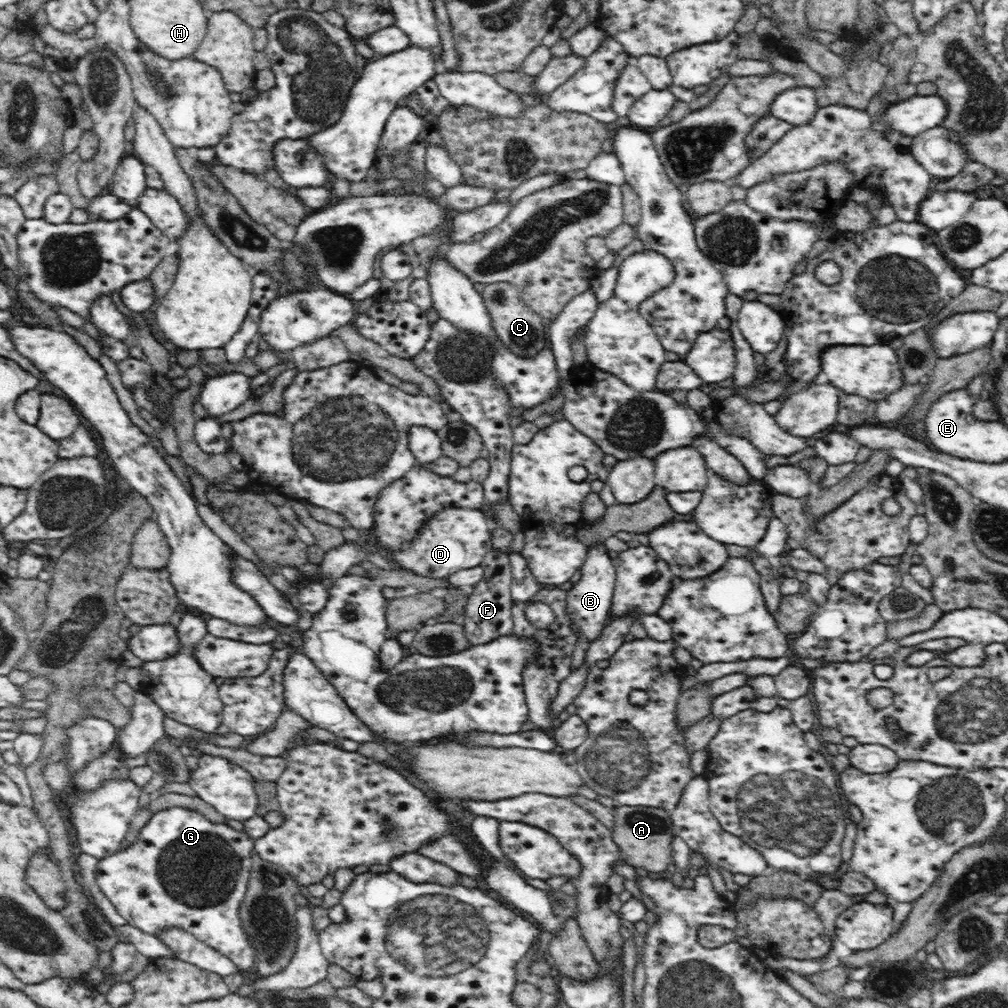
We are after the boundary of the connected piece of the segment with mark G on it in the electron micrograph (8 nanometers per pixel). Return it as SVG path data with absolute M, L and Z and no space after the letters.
M176 806L153 813L136 842L126 850L119 849L99 859L94 877L128 924L156 937L166 930L188 931L229 958L240 970L248 970L257 959L256 949L244 932L238 912L245 899L254 846L253 838L246 833L226 823L210 822L201 812Z

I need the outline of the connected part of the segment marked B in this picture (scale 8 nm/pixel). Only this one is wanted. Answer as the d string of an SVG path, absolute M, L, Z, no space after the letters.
M589 546L588 556L580 569L582 578L567 591L568 618L572 616L572 624L578 634L582 634L590 642L600 638L603 628L608 626L608 619L611 619L611 603L614 598L614 588L616 584L616 569L614 557L606 549L606 546Z

